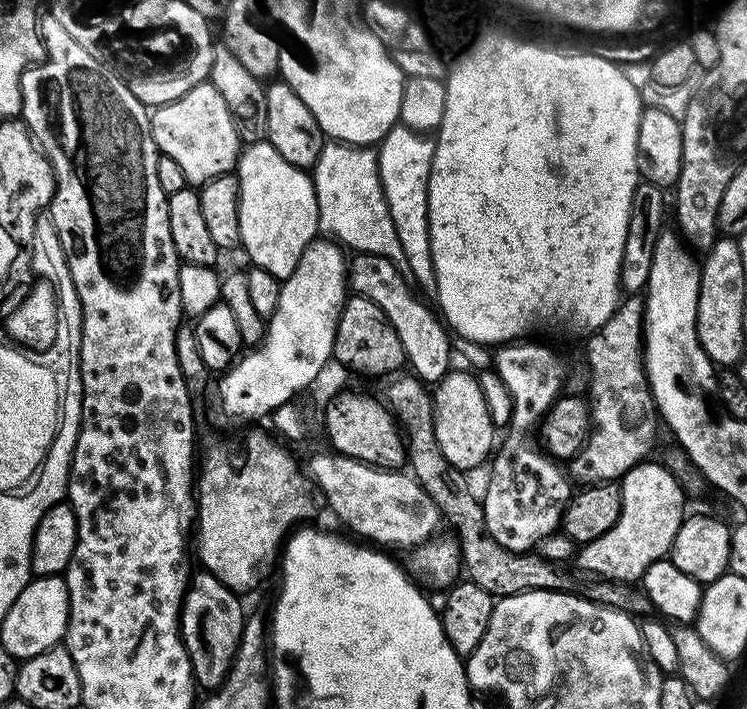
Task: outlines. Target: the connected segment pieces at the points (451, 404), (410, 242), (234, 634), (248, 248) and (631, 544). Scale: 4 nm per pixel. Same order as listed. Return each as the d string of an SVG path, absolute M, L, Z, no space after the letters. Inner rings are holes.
M449 370L432 392L434 438L438 438L442 454L446 454L446 462L458 469L469 470L493 455L498 429L490 422L490 410L486 410L486 398L482 398L479 379L468 372L456 371Z
M403 126L389 129L378 144L381 188L389 206L390 216L410 264L411 279L417 285L420 283L428 294L435 293L436 290L436 275L428 233L428 183L435 149L435 143L427 135L413 132Z
M197 571L189 579L188 592L184 595L184 604L180 607L180 637L186 646L186 654L192 663L192 673L201 689L223 689L236 651L240 649L240 639L244 633L246 611L240 605L241 597L230 591L214 574Z
M264 138L241 151L234 175L238 181L236 209L242 252L253 260L255 267L283 282L294 274L298 258L302 258L306 246L317 239L320 232L313 177L305 169L286 162L286 158L278 154L276 145Z
M659 462L648 463L635 464L619 481L622 510L618 514L618 522L614 522L614 526L610 526L610 530L606 530L602 538L585 544L579 549L580 568L592 575L589 577L599 578L604 582L640 582L643 581L650 565L665 559L671 553L674 534L678 534L680 524L686 519L686 511L684 512L686 494L680 489L670 470L666 470Z

